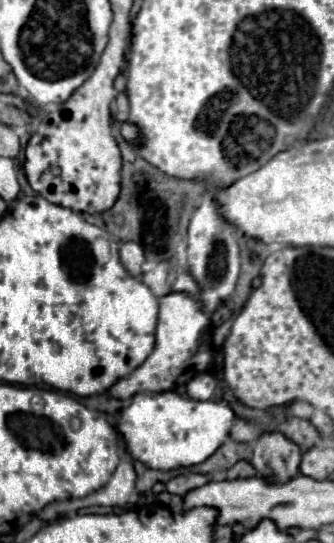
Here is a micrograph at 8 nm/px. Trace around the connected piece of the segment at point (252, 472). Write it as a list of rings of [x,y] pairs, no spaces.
[[[239,461],[227,471],[227,478],[229,480],[237,478],[251,478],[256,476],[256,474],[256,470],[250,463],[246,461]]]

